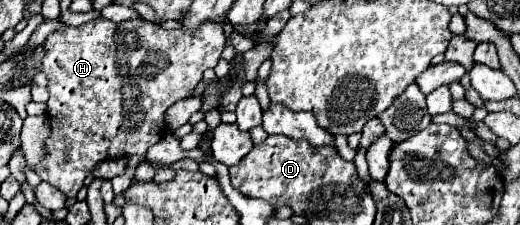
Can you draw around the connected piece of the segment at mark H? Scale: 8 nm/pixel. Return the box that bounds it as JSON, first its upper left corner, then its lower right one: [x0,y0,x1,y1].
[36,19,226,197]

